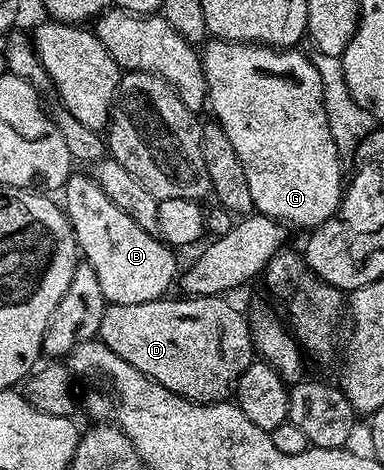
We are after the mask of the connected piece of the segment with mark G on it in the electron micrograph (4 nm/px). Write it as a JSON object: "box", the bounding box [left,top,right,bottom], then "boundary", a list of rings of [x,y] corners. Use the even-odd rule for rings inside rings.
{"box":[200,38,344,229],"boundary":[[[211,38],[201,48],[200,54],[202,68],[206,70],[206,97],[209,110],[214,110],[213,118],[222,126],[224,133],[228,133],[228,141],[232,141],[232,145],[236,148],[236,157],[240,157],[240,165],[244,165],[244,177],[248,181],[248,189],[252,192],[254,211],[257,214],[266,215],[270,219],[277,219],[279,223],[289,225],[291,228],[294,226],[315,229],[338,212],[344,192],[344,179],[342,181],[344,164],[333,143],[333,135],[329,131],[328,117],[325,115],[324,101],[322,100],[320,75],[316,71],[316,65],[313,64],[311,56],[306,53],[301,55],[300,52],[301,50],[298,49],[264,47],[261,43],[229,43],[227,39]]]}

